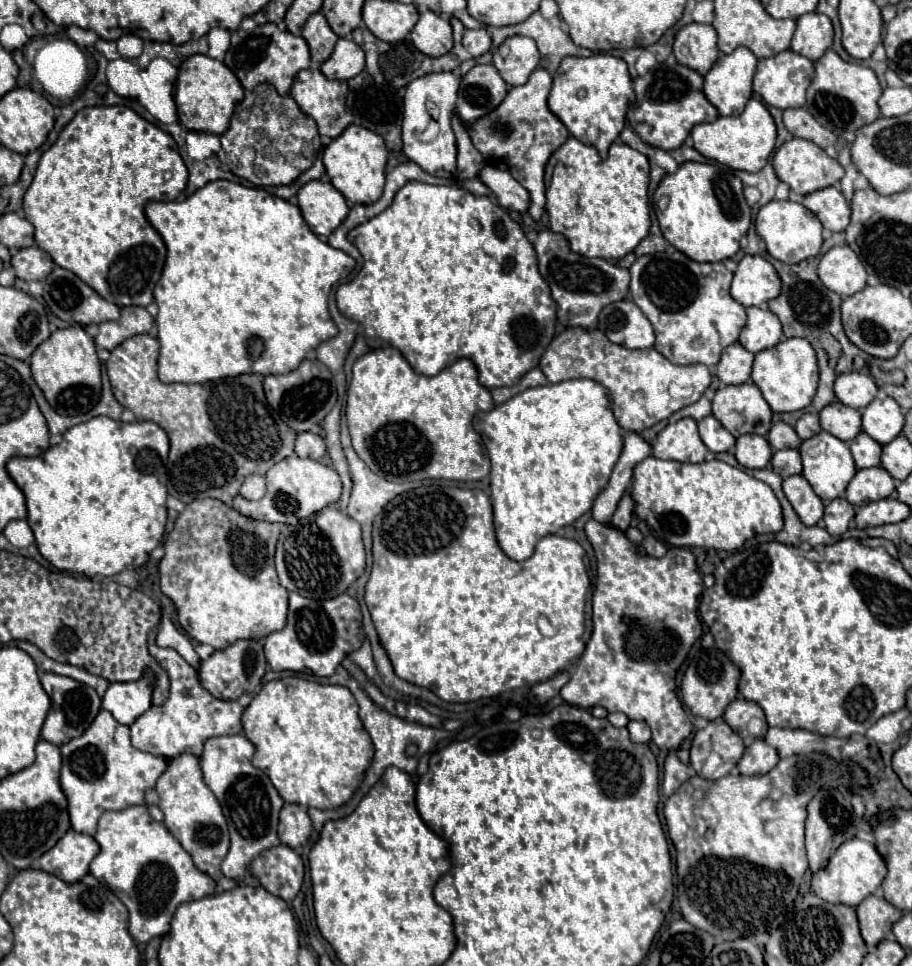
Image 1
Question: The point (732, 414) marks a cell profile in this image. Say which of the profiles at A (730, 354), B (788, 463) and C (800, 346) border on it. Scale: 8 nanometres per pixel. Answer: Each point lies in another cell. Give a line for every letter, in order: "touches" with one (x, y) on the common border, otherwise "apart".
A: touches (735, 384)
B: apart
C: touches (762, 396)

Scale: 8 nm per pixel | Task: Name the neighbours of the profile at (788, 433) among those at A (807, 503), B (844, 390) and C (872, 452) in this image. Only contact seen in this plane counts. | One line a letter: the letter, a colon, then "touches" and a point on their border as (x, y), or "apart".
A: apart
B: apart
C: apart

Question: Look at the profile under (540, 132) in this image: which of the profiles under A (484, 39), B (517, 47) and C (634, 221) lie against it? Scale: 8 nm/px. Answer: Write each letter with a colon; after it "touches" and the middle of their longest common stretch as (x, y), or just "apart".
A: apart
B: touches (526, 80)
C: touches (545, 197)

